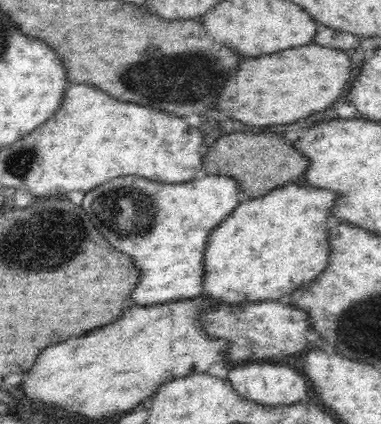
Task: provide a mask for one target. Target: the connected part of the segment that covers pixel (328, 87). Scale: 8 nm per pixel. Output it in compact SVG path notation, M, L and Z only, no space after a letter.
M319 44L264 54L242 64L242 70L228 82L218 104L220 110L232 112L236 120L246 124L290 124L300 118L308 118L312 112L318 114L330 108L342 96L350 70L352 58L345 50Z

